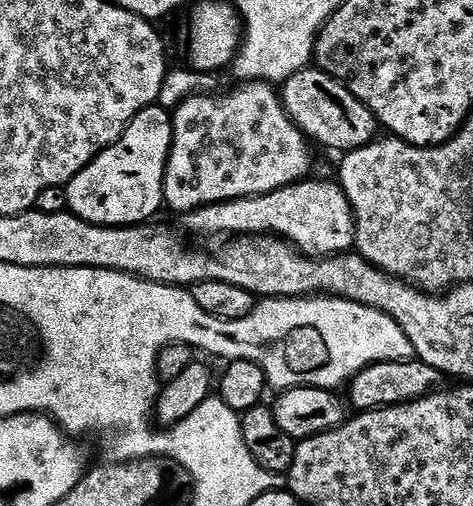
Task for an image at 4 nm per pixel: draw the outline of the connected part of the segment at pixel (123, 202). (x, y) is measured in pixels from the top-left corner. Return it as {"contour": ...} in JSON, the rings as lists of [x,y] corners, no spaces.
{"contour":[[[161,104],[143,108],[125,135],[87,164],[64,187],[67,210],[92,226],[129,227],[148,223],[163,210],[165,169],[173,143],[173,115]]]}

